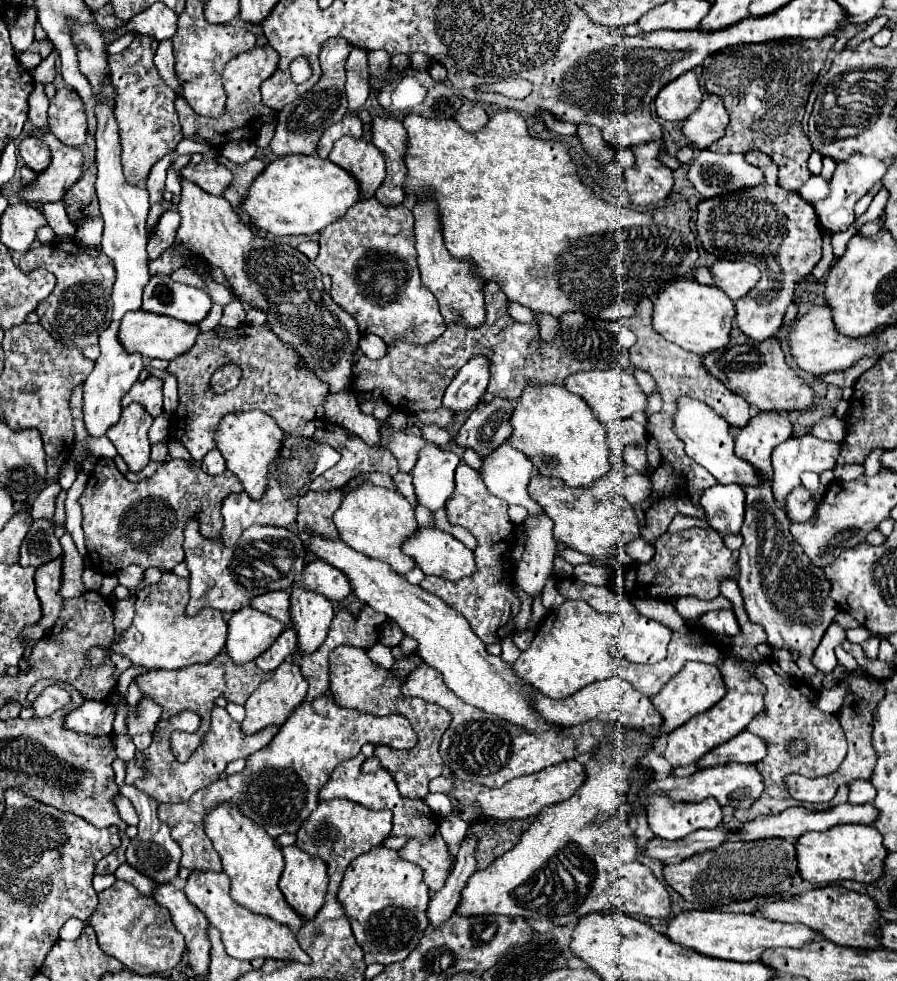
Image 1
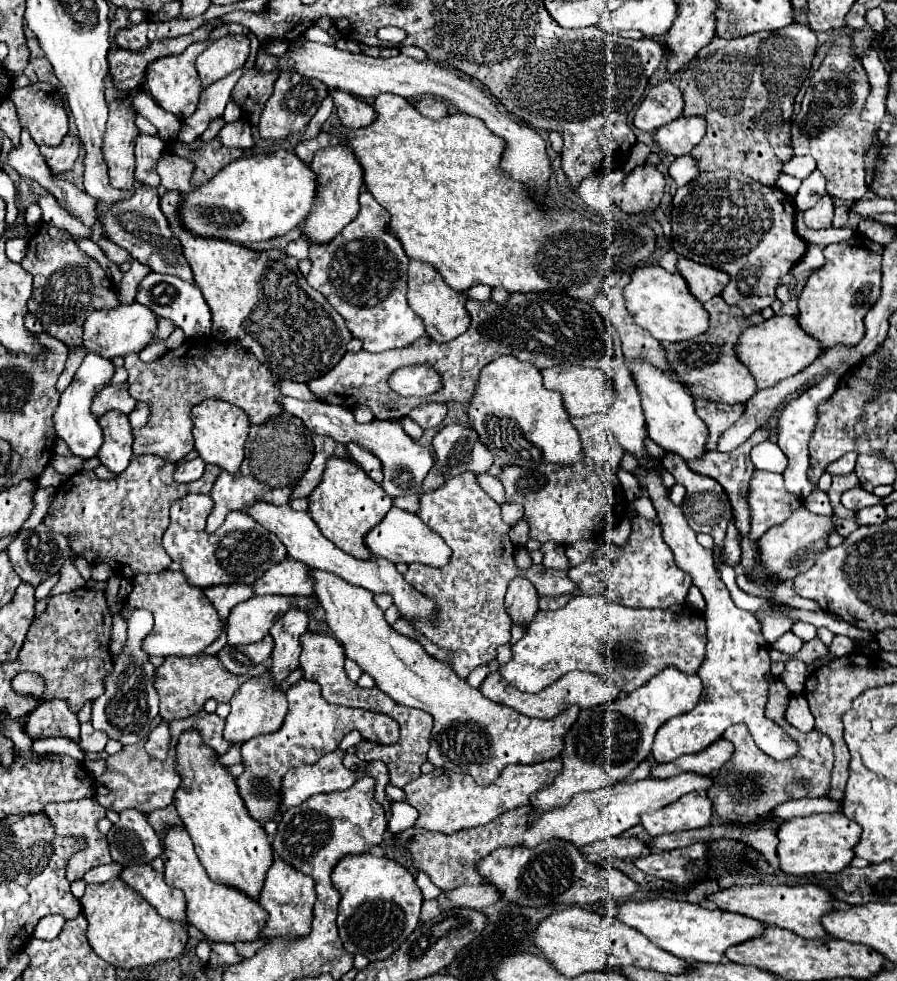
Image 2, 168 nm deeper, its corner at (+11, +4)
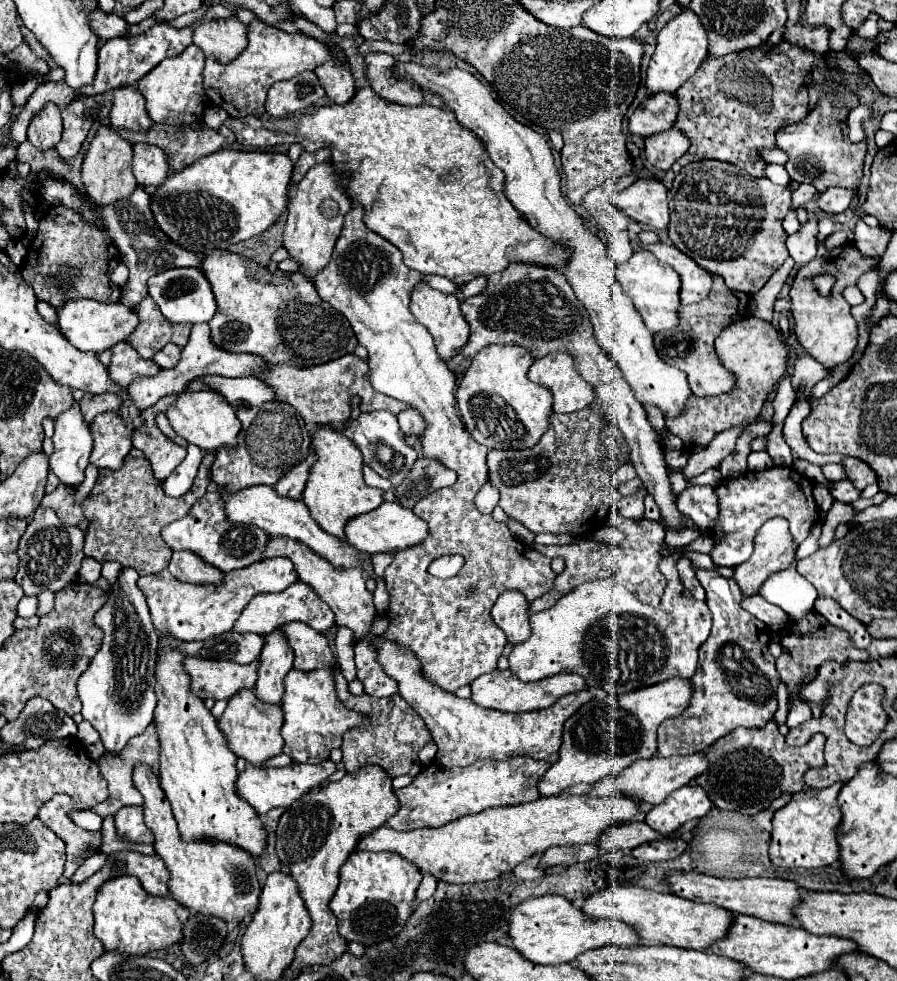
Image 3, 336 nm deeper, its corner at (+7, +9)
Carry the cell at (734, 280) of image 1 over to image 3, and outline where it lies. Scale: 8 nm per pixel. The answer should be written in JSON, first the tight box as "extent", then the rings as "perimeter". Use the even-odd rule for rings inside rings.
{"extent":[643,244,713,304],"perimeter":[[[655,244],[655,246],[643,246],[645,250],[651,250],[661,262],[671,264],[679,276],[681,276],[681,302],[693,304],[703,300],[713,286],[713,274],[697,266],[689,256],[679,252],[677,248],[669,244]]]}

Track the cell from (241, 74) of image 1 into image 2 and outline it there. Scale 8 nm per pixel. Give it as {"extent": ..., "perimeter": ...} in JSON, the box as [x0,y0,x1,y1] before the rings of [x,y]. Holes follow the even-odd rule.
{"extent":[197,35,249,85],"perimeter":[[[225,35],[213,41],[199,57],[197,71],[203,79],[203,85],[211,85],[231,71],[245,65],[249,57],[249,39],[245,35]]]}

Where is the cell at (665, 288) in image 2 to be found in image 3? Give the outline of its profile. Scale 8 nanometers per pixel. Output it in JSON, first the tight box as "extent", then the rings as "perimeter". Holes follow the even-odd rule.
{"extent":[617,250,681,334],"perimeter":[[[637,250],[625,264],[617,268],[617,280],[653,334],[677,328],[681,306],[681,276],[669,264],[657,260],[657,256],[647,250]]]}

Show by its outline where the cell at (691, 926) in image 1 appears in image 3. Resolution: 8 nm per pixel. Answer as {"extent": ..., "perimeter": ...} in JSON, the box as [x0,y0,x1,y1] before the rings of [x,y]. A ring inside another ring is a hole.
{"extent":[581,886,735,950],"perimeter":[[[609,886],[589,896],[581,908],[593,918],[613,918],[629,924],[643,942],[665,944],[691,950],[709,950],[717,940],[727,936],[735,914],[715,904],[691,902],[675,894],[661,894],[639,886]]]}

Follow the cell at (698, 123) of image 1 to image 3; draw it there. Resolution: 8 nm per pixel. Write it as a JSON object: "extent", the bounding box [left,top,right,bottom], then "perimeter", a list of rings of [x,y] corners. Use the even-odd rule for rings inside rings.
{"extent":[645,128,691,170],"perimeter":[[[669,128],[667,132],[653,134],[645,138],[647,162],[655,168],[669,170],[691,146],[691,140],[679,128]]]}

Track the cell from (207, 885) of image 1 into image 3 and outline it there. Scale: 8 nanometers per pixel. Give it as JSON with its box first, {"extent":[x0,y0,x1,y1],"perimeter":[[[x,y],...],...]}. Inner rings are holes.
{"extent":[135,766,261,922],"perimeter":[[[149,766],[135,768],[135,786],[145,796],[145,824],[155,836],[153,846],[171,874],[171,896],[181,906],[203,916],[221,918],[223,922],[243,922],[247,916],[253,916],[259,908],[261,894],[255,860],[247,852],[229,844],[185,844],[179,838],[177,820],[165,792],[159,786],[159,778]]]}

